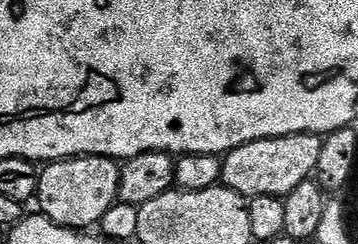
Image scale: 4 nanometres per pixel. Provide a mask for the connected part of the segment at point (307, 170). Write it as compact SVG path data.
M314 132L286 134L278 138L262 138L254 142L246 142L242 146L230 150L223 157L224 165L220 175L220 184L249 198L253 196L286 197L290 194L290 190L295 190L298 186L302 186L302 182L315 177L318 157L322 155L323 145L324 136Z

